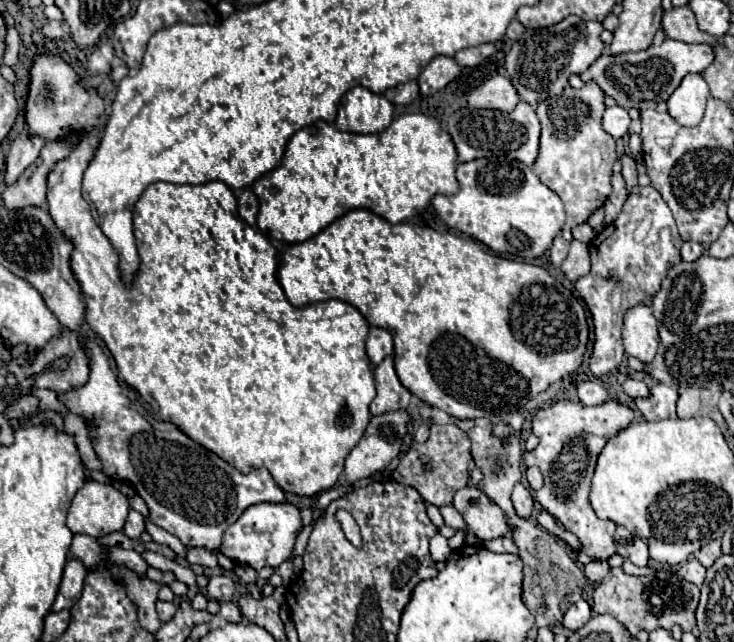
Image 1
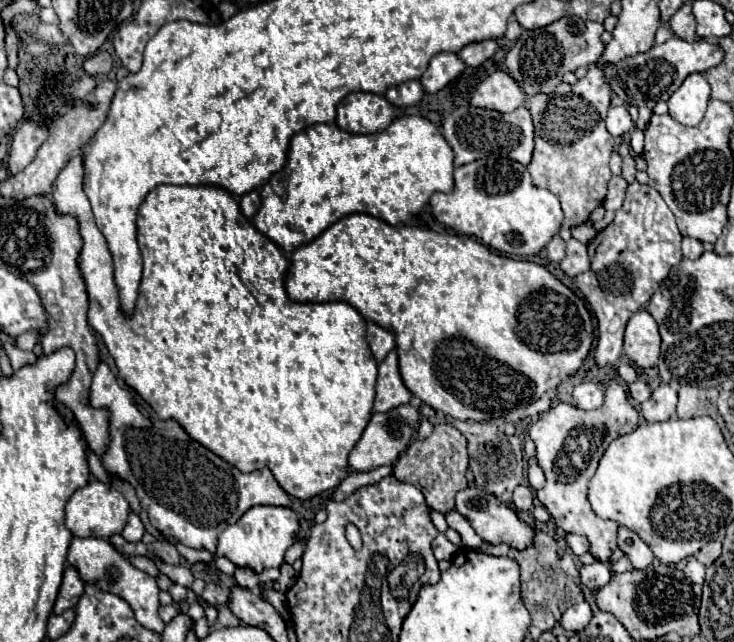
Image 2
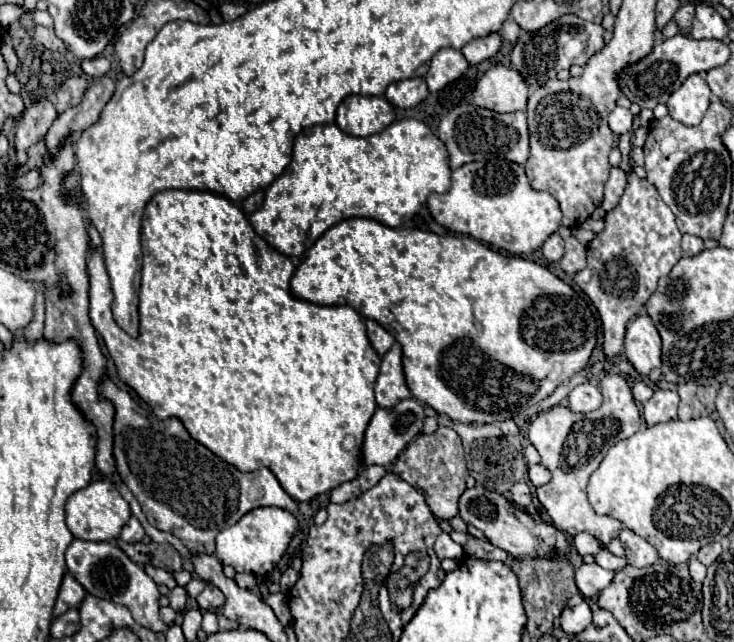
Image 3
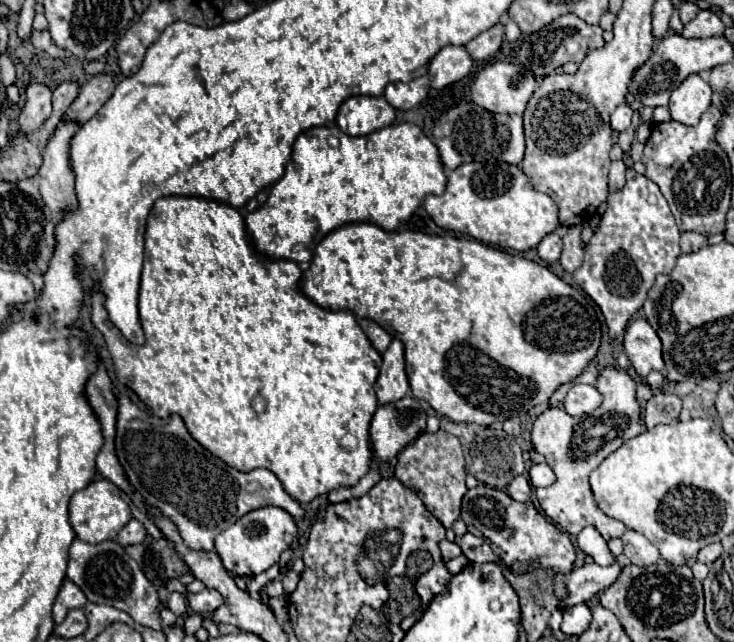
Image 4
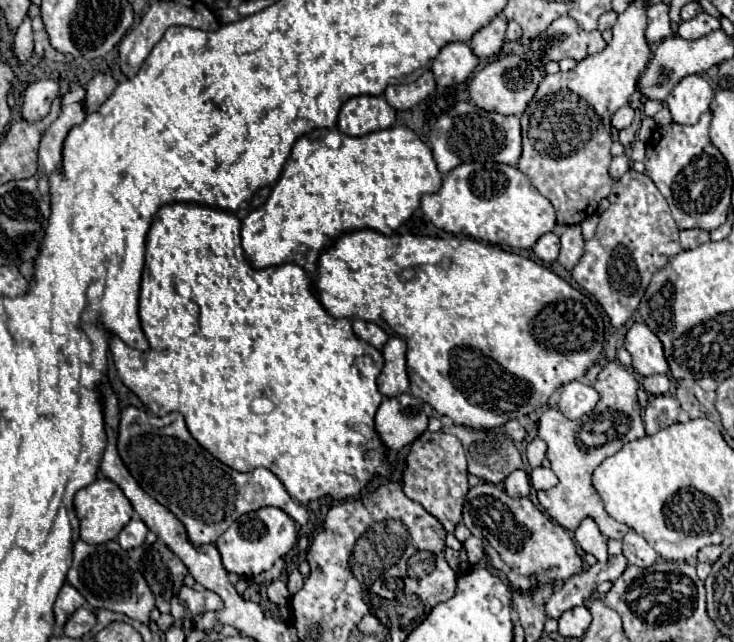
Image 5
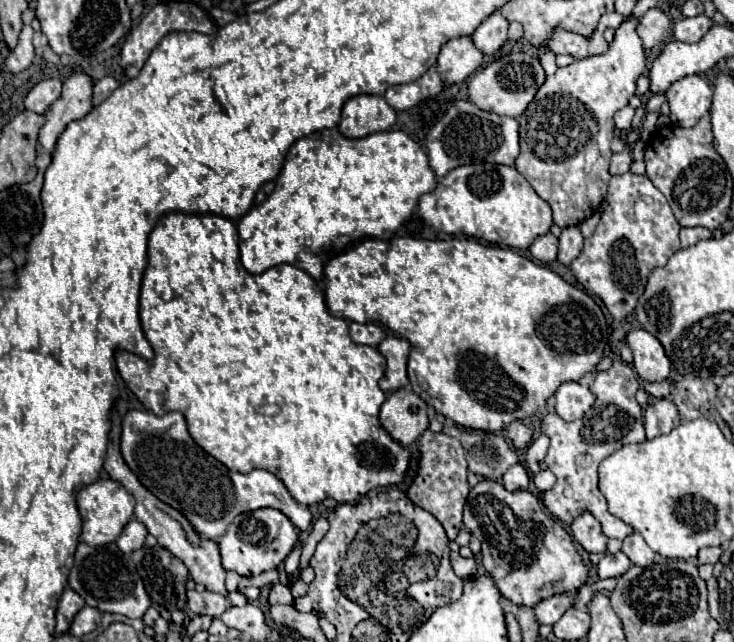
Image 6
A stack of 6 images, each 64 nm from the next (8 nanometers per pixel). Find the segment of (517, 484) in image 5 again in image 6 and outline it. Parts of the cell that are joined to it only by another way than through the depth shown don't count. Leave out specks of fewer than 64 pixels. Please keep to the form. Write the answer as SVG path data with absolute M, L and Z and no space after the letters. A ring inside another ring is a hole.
M514 464L514 466L508 468L506 474L502 476L502 484L504 484L504 488L510 490L510 492L528 488L528 482L530 482L528 470L526 470L522 464Z

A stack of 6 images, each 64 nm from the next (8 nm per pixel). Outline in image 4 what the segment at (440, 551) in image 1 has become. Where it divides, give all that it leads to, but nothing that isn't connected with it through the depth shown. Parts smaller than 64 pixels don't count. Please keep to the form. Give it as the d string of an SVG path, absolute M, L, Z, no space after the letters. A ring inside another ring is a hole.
M442 540L442 542L440 542L440 550L442 550L442 558L444 558L446 562L462 554L460 546L458 546L458 544L454 544L454 542L448 542L448 540Z

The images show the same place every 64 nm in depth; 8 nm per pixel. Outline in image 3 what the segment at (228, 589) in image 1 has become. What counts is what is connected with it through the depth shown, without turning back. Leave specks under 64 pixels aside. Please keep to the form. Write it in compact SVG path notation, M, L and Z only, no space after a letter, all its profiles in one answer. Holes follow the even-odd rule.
M208 584L202 590L202 594L196 596L196 602L198 602L198 608L202 612L218 612L218 608L224 604L224 594L218 588Z

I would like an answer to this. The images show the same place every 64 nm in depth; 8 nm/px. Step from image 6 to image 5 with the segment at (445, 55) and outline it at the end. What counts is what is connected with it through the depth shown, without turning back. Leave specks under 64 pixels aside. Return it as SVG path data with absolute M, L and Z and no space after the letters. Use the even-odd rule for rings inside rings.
M450 42L432 62L432 72L438 76L438 86L452 86L464 82L476 66L478 56L468 42Z

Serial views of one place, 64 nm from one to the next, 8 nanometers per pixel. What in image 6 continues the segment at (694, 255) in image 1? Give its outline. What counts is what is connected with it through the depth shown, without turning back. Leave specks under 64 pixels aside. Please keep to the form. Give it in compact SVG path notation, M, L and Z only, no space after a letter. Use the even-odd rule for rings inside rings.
M696 226L696 228L682 228L680 230L680 242L684 248L700 242L700 240L708 240L712 238L712 232L708 228L702 228L702 226Z

